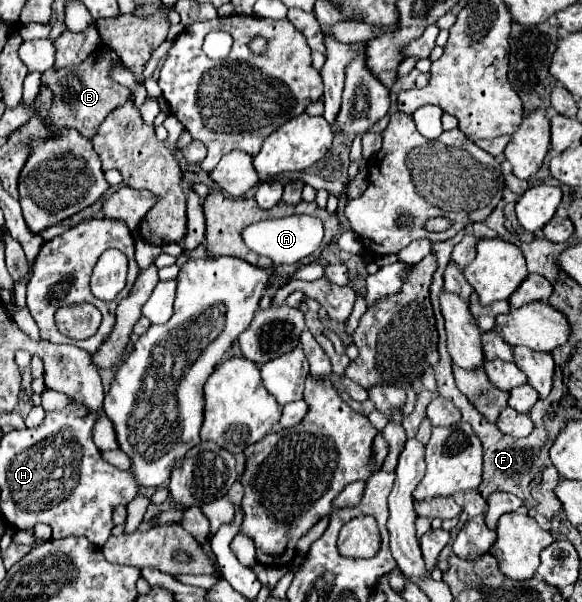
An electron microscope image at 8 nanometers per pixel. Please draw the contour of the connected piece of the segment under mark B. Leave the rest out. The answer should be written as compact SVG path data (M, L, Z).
M97 49L95 53L89 55L87 61L83 61L77 67L67 67L67 69L61 69L61 71L49 69L49 71L43 73L41 81L45 81L55 93L55 101L53 101L51 111L49 111L49 117L51 117L51 123L55 127L55 131L65 125L65 127L77 129L81 135L91 139L95 135L97 127L103 123L103 119L115 107L119 107L127 101L127 97L129 97L127 87L117 85L117 83L109 81L109 77L107 77L111 57L115 57L113 51Z

